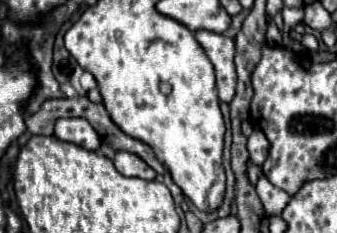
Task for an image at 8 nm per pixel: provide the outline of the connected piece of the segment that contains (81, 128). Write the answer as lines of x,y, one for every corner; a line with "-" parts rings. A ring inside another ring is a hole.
58,119
54,135
62,141
80,145
90,151
96,151
100,147
100,137
86,119

